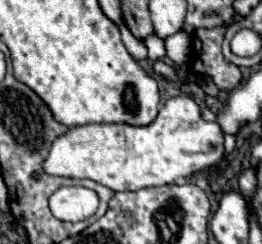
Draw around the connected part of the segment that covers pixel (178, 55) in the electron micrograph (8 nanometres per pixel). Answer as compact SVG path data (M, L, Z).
M178 31L176 35L170 35L170 37L166 39L166 51L168 51L168 57L170 57L176 65L188 63L190 45L192 45L192 35L190 35L190 33Z

